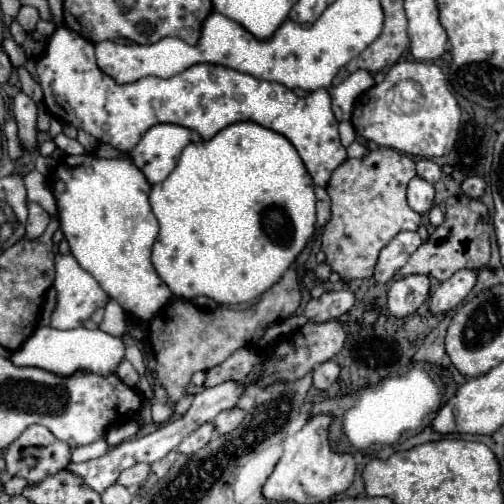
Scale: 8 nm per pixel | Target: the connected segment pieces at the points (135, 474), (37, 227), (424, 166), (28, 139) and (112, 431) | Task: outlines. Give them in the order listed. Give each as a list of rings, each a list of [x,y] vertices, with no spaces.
[[[138,463],[138,465],[122,471],[120,477],[118,477],[118,483],[124,485],[124,487],[134,489],[134,487],[138,487],[138,485],[142,485],[146,481],[148,471],[150,471],[150,465],[148,463]]]
[[[28,201],[28,225],[26,225],[26,237],[36,239],[44,233],[44,229],[50,223],[50,215],[38,205]]]
[[[420,159],[416,163],[416,171],[418,171],[418,177],[426,179],[428,183],[436,183],[440,179],[440,167],[430,159]]]
[[[22,91],[14,97],[14,117],[18,121],[18,131],[20,131],[22,147],[24,149],[34,149],[34,145],[36,145],[36,133],[38,133],[38,129],[36,129],[38,107]]]
[[[132,421],[122,423],[122,425],[114,425],[114,427],[108,429],[108,443],[110,443],[110,447],[114,447],[114,445],[134,437],[136,433],[138,433],[138,427]]]

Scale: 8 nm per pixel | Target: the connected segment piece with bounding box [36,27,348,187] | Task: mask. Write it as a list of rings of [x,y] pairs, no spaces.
[[[58,27],[54,31],[46,51],[36,61],[36,71],[38,71],[38,81],[42,85],[42,91],[44,91],[44,105],[52,117],[56,117],[62,123],[74,125],[76,129],[88,131],[100,143],[108,143],[120,151],[130,151],[140,141],[140,137],[150,127],[154,127],[158,123],[174,123],[174,125],[194,129],[202,135],[204,141],[208,141],[220,129],[224,129],[232,123],[252,121],[252,123],[258,123],[266,129],[272,129],[272,131],[284,135],[294,145],[300,159],[304,161],[304,167],[310,173],[314,185],[326,187],[332,171],[348,157],[346,149],[342,147],[342,143],[338,139],[338,121],[336,121],[332,107],[330,107],[330,95],[324,89],[318,89],[302,99],[302,97],[296,97],[294,91],[282,87],[278,83],[258,81],[256,77],[240,73],[236,69],[208,63],[192,65],[186,71],[182,71],[170,79],[144,77],[144,79],[128,83],[128,85],[118,85],[118,83],[114,83],[112,77],[108,77],[106,73],[102,73],[98,69],[96,59],[94,59],[94,45],[66,27]]]

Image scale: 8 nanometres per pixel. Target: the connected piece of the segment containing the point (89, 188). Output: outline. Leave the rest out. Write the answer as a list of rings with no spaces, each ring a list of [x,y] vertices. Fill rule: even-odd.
[[[88,155],[64,157],[52,175],[52,193],[60,213],[60,229],[78,265],[116,299],[126,313],[150,321],[172,297],[152,267],[150,253],[158,233],[148,195],[150,183],[128,157],[98,159]]]

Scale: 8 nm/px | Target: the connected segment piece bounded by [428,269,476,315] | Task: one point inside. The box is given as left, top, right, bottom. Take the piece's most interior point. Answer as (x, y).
(448, 295)

